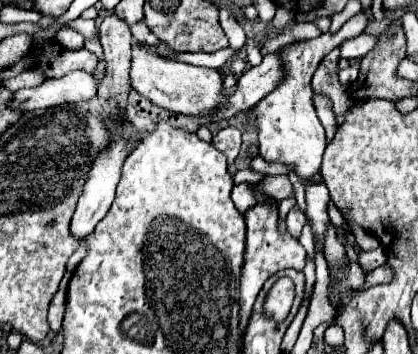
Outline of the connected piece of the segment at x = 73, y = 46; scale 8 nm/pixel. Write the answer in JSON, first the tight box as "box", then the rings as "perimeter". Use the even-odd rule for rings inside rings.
{"box":[55,26,84,50],"perimeter":[[[70,26],[60,29],[55,39],[62,47],[69,50],[79,50],[84,47],[84,36]]]}

